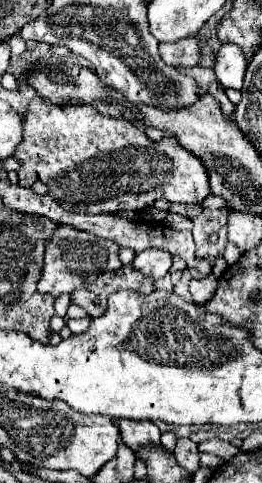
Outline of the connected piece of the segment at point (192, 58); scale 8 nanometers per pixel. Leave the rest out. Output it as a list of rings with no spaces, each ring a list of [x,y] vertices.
[[[190,36],[190,38],[182,38],[182,42],[174,42],[174,46],[160,44],[158,50],[160,50],[160,58],[166,64],[190,68],[200,64],[202,46],[204,46],[204,40],[200,36]]]

